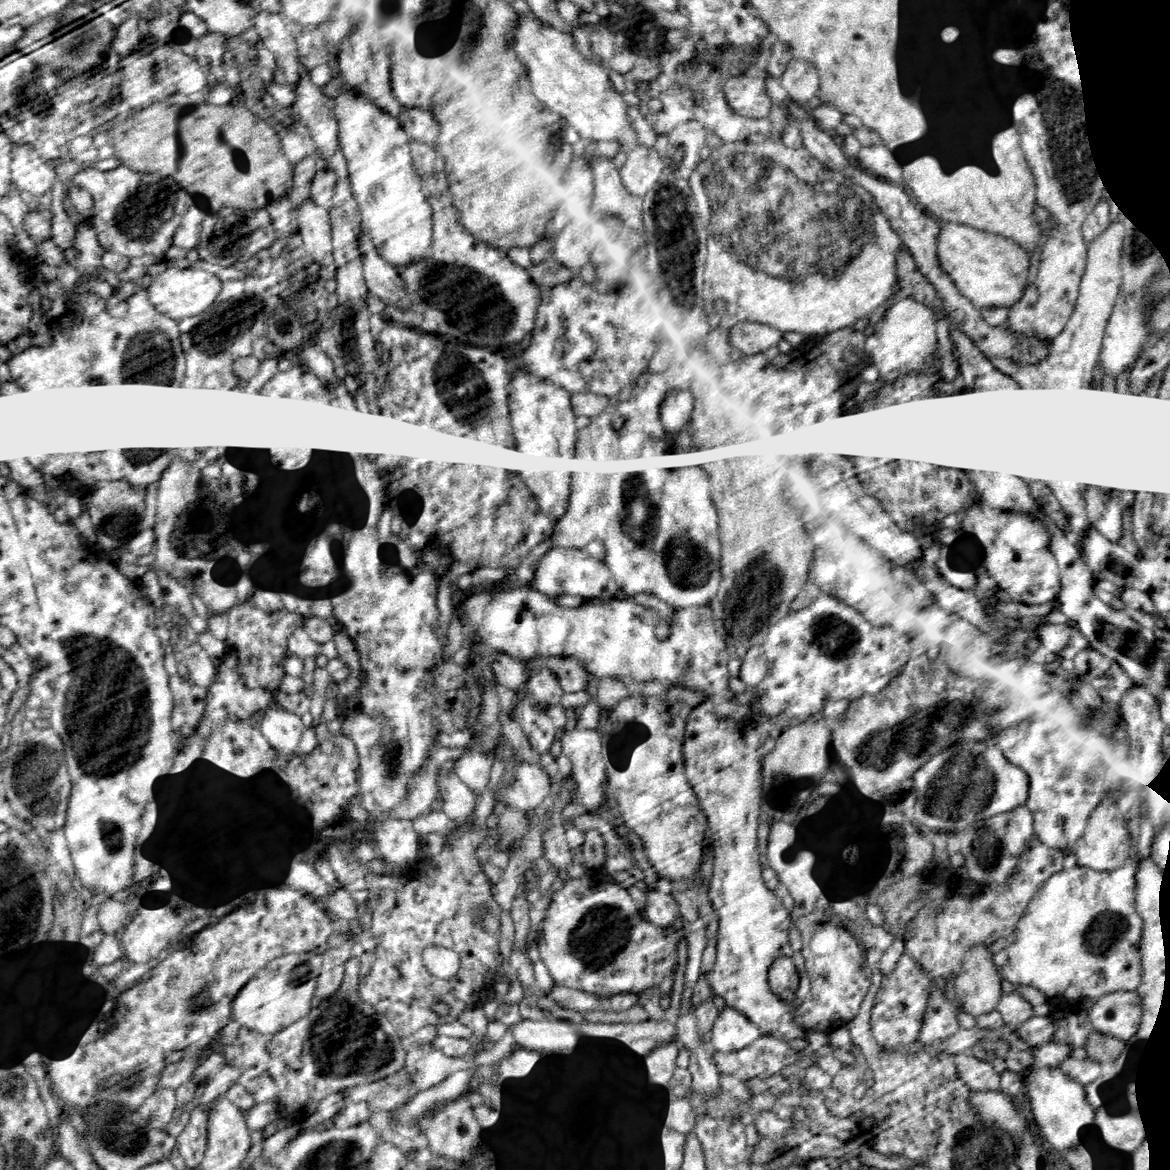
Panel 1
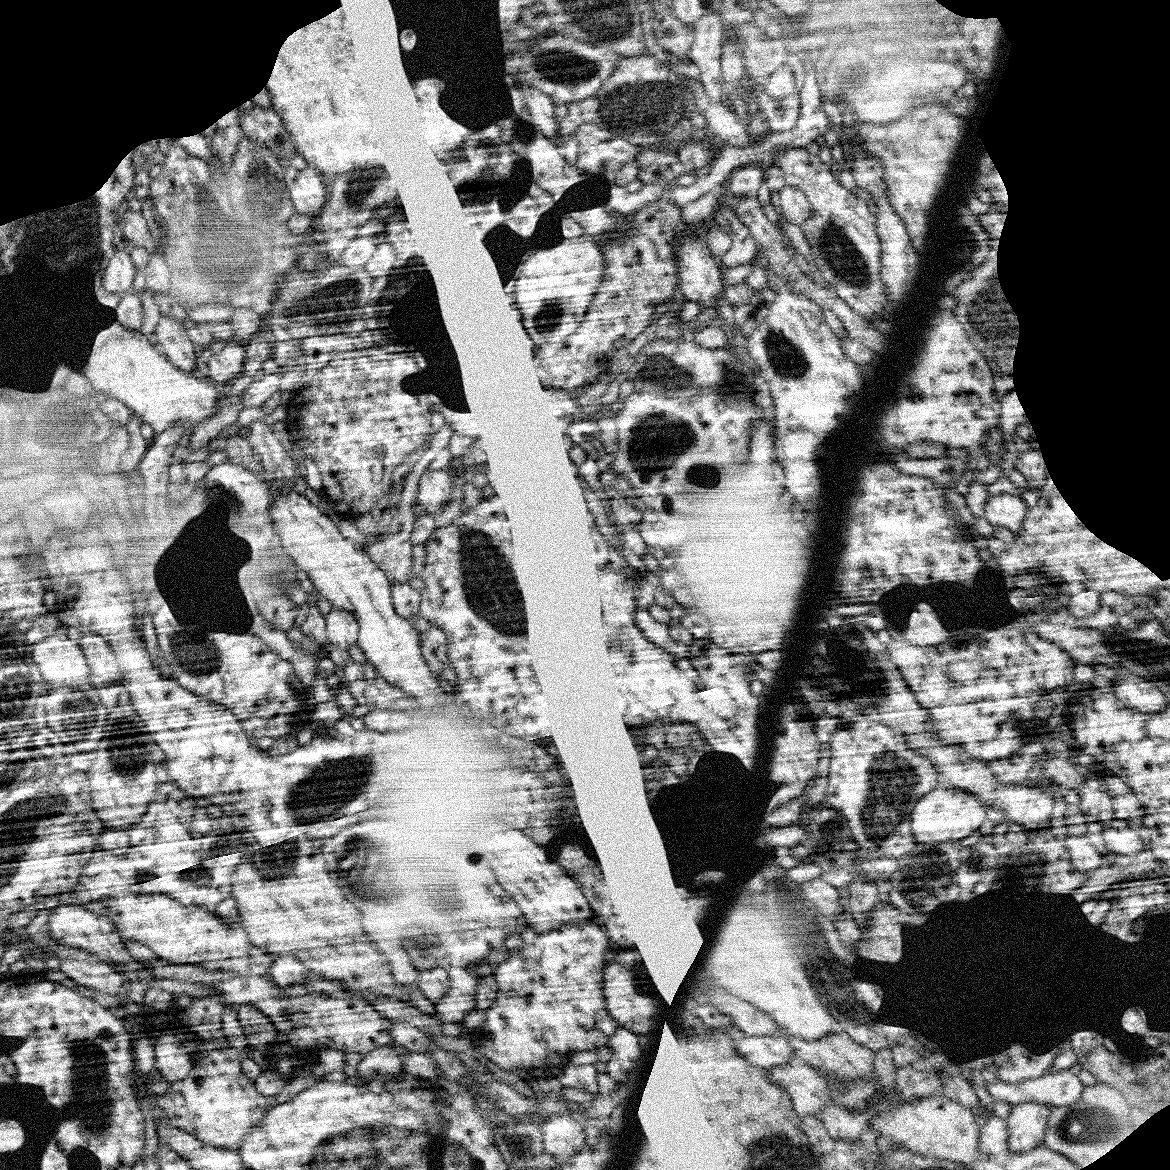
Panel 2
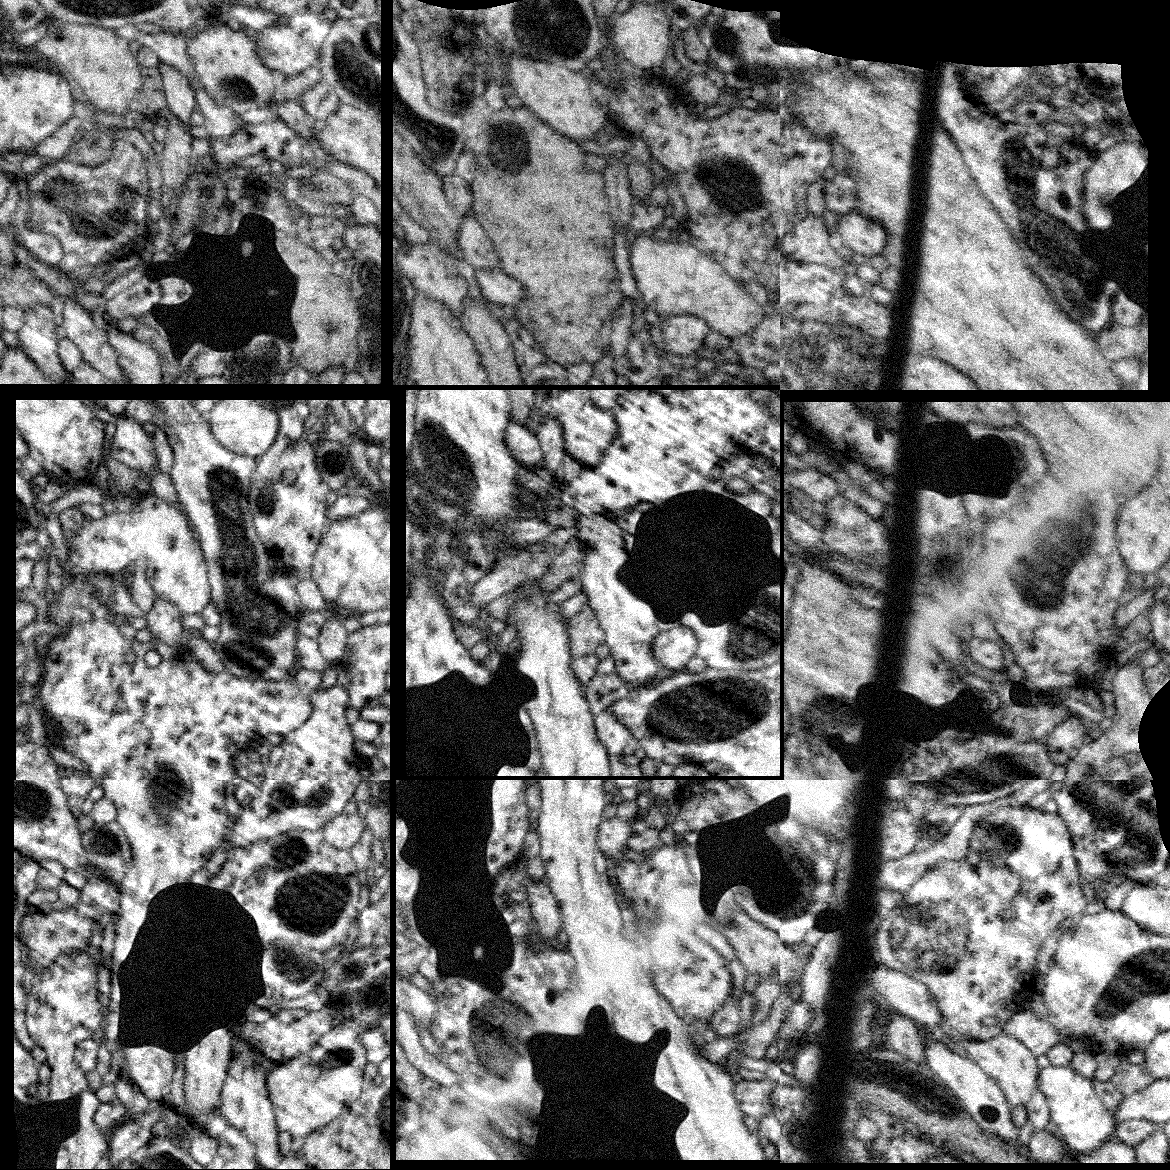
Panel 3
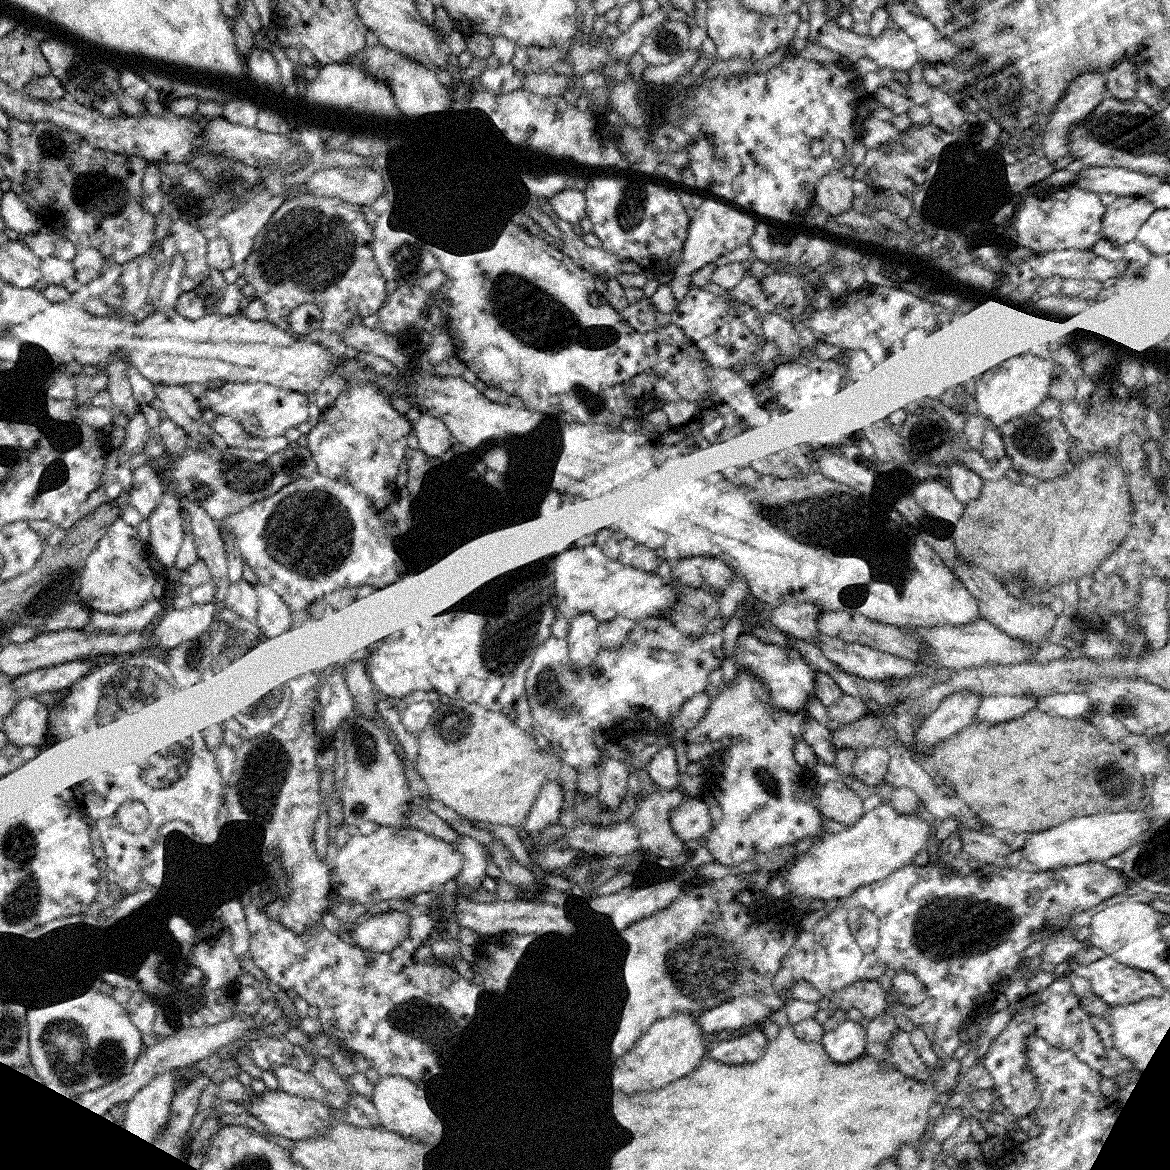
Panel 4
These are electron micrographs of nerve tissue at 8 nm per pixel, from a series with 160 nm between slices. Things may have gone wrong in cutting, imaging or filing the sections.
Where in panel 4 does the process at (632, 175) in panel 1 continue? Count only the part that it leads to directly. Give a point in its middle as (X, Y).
(837, 801)

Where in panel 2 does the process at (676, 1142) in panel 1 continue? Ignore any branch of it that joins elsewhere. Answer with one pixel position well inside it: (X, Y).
(125, 365)

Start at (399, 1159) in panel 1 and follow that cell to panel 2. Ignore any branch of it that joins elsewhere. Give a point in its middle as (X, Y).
(306, 192)

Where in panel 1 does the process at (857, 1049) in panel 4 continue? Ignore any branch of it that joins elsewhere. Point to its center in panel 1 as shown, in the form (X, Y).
(801, 80)

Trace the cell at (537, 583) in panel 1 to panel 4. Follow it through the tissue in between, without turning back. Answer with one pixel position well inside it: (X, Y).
(582, 642)

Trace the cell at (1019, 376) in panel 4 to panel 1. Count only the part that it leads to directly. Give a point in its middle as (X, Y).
(179, 293)

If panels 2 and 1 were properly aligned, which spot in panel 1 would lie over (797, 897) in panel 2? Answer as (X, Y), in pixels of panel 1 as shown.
(340, 273)

